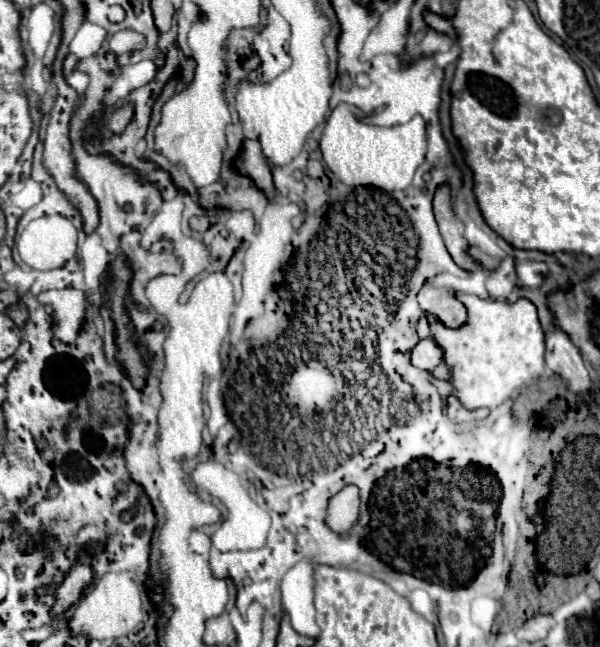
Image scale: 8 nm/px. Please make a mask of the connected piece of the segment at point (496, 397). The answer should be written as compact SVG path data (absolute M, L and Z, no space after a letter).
M456 294L456 298L466 306L466 324L462 328L446 328L436 316L426 316L430 320L430 336L444 352L442 362L450 370L450 384L462 406L468 410L496 408L544 372L544 330L536 306L528 298L518 298L516 302L478 300L472 294Z

